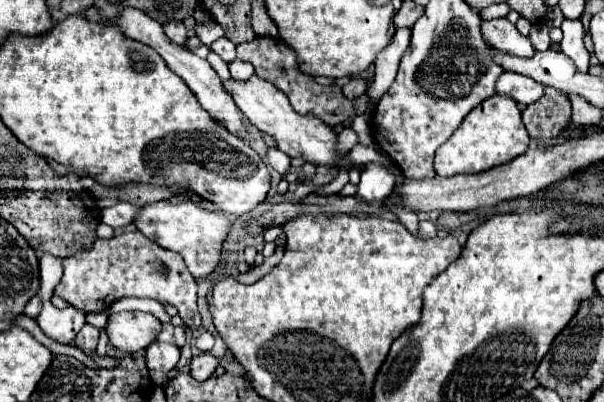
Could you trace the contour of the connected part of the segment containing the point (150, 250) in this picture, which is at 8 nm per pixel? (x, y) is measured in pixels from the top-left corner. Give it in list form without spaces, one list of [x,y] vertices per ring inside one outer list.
[[[125,231],[111,239],[95,239],[89,249],[81,249],[63,259],[63,277],[55,295],[83,313],[99,313],[121,297],[149,297],[159,303],[175,305],[189,329],[201,325],[197,311],[197,279],[189,273],[179,253],[163,249],[143,233]]]

